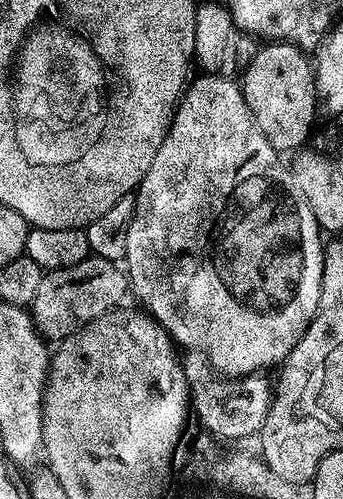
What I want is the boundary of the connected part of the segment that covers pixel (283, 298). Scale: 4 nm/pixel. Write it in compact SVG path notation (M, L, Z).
M197 75L188 82L187 88L173 112L173 122L163 139L163 147L155 151L155 160L151 162L151 171L143 175L141 185L136 189L135 215L131 219L131 227L127 231L127 255L123 262L127 270L127 281L131 293L142 301L150 317L165 328L165 332L173 338L182 350L199 350L209 363L209 368L226 379L252 377L260 374L261 369L280 366L285 356L299 343L299 339L307 331L315 311L319 307L321 280L325 266L325 250L323 248L323 230L318 225L311 207L307 207L307 199L295 187L292 172L281 161L276 149L267 143L263 131L255 123L247 103L241 94L241 86L236 80L224 75Z

